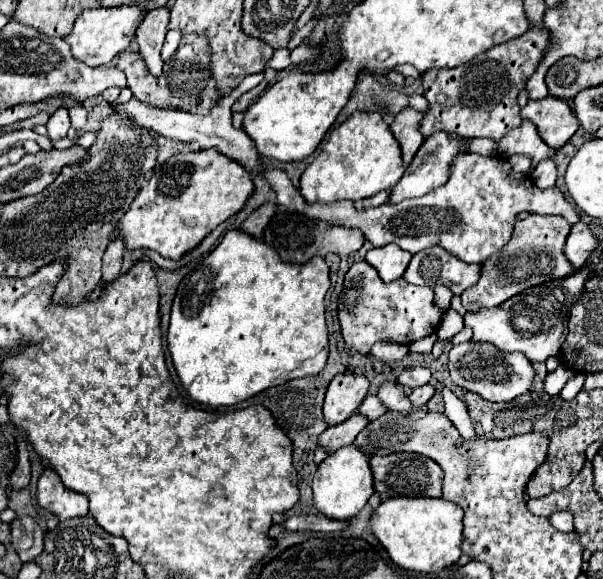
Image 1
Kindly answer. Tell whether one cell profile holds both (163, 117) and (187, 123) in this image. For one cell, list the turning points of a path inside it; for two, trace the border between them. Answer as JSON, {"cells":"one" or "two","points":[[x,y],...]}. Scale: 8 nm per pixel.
{"cells":"one","points":[[175,117]]}

